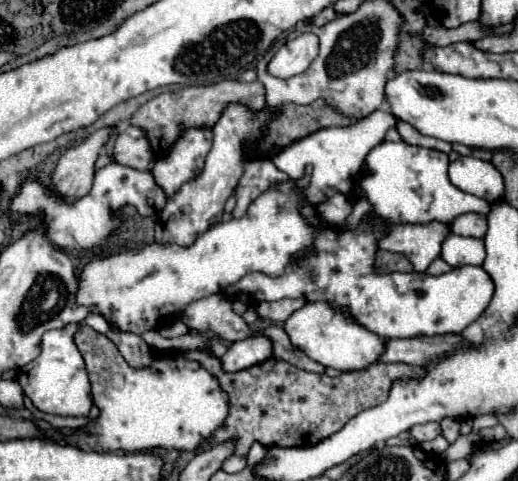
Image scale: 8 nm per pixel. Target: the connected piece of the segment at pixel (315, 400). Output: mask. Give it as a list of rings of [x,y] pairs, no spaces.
[[[186,351],[188,359],[196,359],[204,369],[212,371],[220,379],[220,385],[230,395],[230,413],[224,425],[210,437],[210,443],[222,443],[226,439],[236,437],[236,455],[246,455],[254,441],[268,447],[308,447],[318,443],[320,439],[332,435],[348,419],[358,415],[364,409],[376,407],[388,399],[390,387],[402,379],[420,379],[424,375],[424,367],[414,367],[408,363],[384,363],[378,361],[364,371],[342,373],[338,377],[318,375],[304,369],[298,369],[286,361],[276,357],[236,371],[228,373],[222,369],[222,363],[210,351]]]

